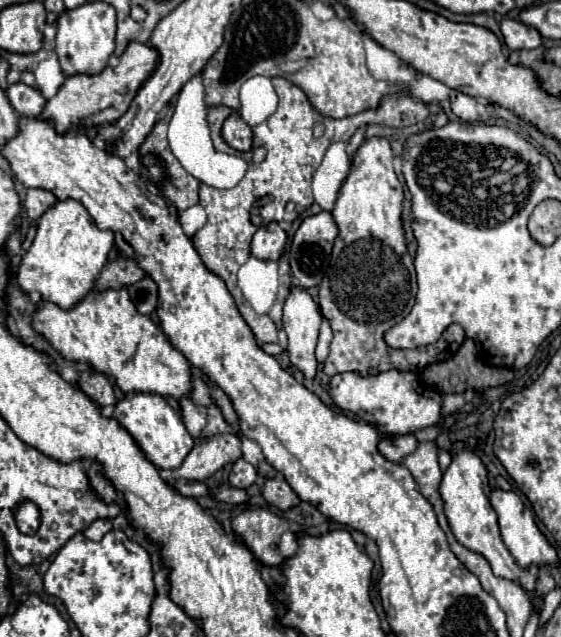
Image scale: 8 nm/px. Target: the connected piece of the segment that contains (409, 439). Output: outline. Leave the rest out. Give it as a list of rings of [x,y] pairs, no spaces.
[[[403,434],[403,436],[397,436],[397,438],[381,438],[377,448],[387,460],[399,462],[417,448],[417,440],[415,440],[413,434]]]

